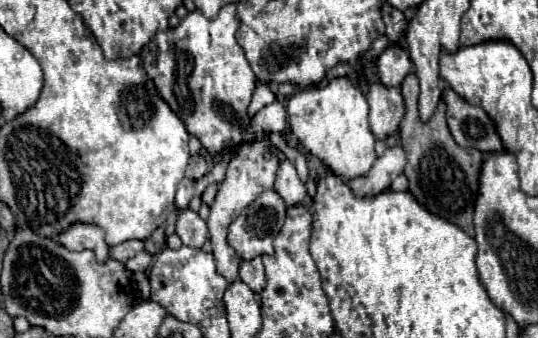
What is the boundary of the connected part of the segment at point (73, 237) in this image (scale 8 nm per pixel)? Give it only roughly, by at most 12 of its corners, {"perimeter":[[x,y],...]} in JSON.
{"perimeter":[[76,222],[56,240],[68,250],[110,258],[104,230]]}

